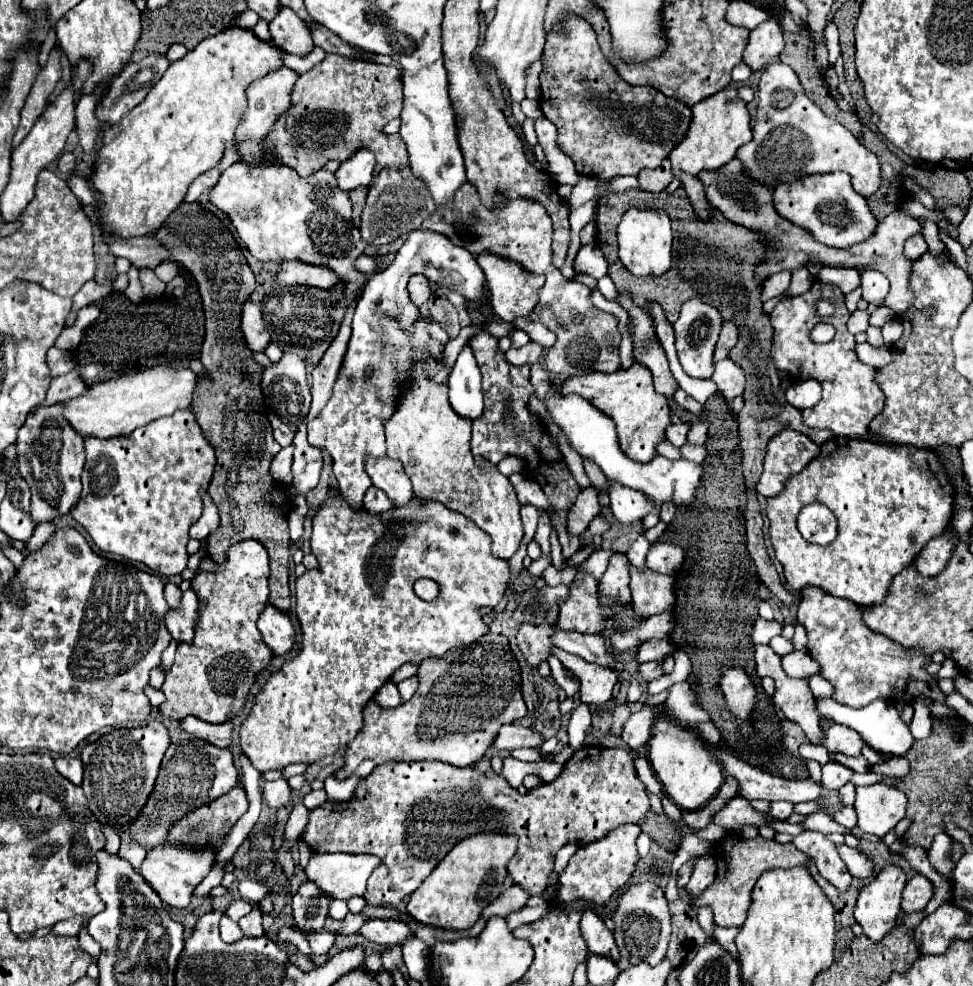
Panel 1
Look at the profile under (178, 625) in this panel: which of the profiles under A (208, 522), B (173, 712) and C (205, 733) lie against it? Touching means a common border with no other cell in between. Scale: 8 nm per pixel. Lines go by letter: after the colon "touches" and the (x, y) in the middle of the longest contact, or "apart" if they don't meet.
A: apart
B: touches (191, 641)
C: apart

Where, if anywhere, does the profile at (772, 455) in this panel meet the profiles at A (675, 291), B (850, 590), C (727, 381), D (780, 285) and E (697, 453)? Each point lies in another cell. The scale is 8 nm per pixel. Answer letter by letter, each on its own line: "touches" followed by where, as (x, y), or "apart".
A: touches (769, 441)
B: touches (796, 474)
C: apart
D: apart
E: apart

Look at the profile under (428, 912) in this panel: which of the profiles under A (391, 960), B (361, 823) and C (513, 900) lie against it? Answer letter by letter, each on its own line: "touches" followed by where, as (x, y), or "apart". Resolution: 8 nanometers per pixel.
A: apart
B: touches (465, 839)
C: touches (489, 903)

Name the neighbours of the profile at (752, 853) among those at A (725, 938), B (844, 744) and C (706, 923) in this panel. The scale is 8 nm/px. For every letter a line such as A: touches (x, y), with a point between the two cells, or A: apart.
A: touches (727, 927)
B: apart
C: touches (710, 911)

